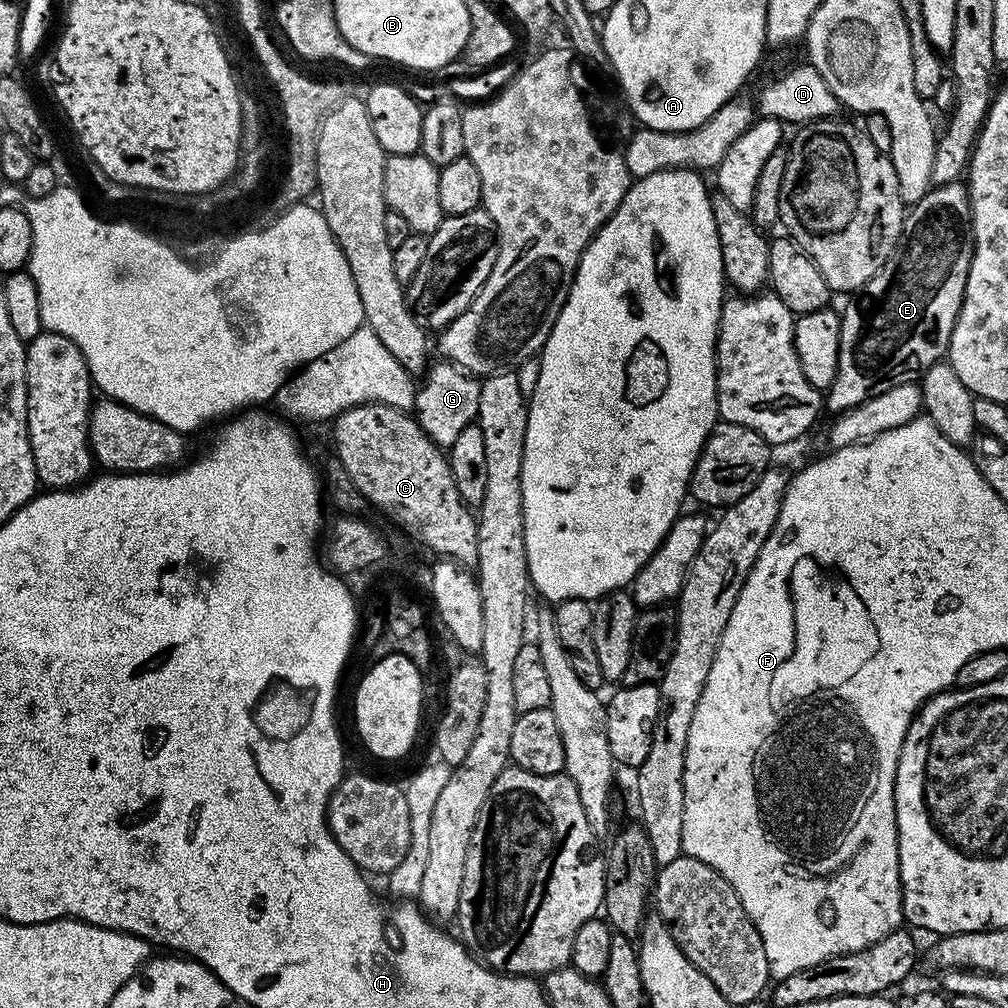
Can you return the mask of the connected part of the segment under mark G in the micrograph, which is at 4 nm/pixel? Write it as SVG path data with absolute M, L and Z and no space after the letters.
M451 362L433 363L416 393L415 411L420 429L439 446L450 446L466 426L476 420L481 381Z

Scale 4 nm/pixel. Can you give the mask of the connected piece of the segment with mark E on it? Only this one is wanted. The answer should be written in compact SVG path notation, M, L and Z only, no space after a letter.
M963 183L937 184L928 189L927 194L914 205L907 209L904 218L904 229L900 231L900 243L892 251L892 257L884 263L882 270L867 284L859 289L858 295L849 302L845 308L842 308L840 318L840 349L838 350L838 374L834 378L832 387L826 392L826 408L832 411L832 414L839 414L848 411L848 409L890 390L894 386L911 384L919 381L924 372L930 366L941 363L948 355L948 343L952 337L952 331L956 325L956 315L960 312L960 307L964 301L964 287L966 278L970 270L972 261L972 226L970 223L970 209L968 206L968 190Z

